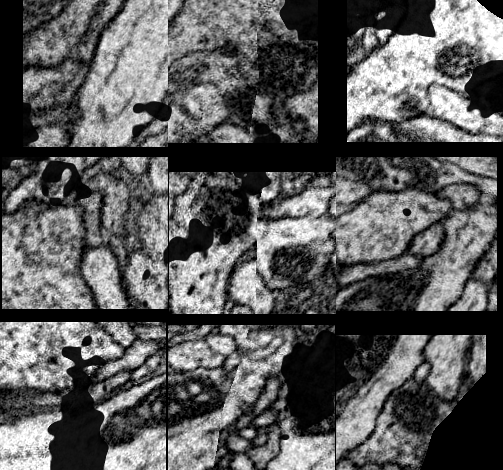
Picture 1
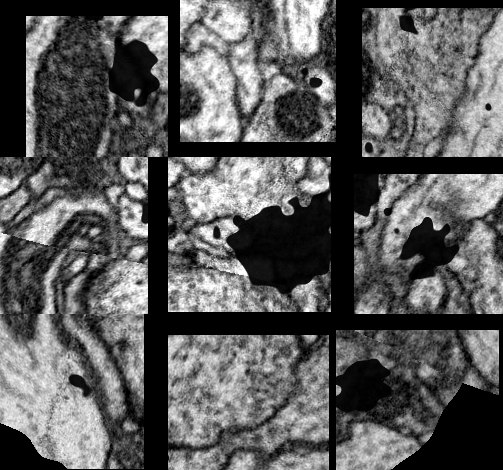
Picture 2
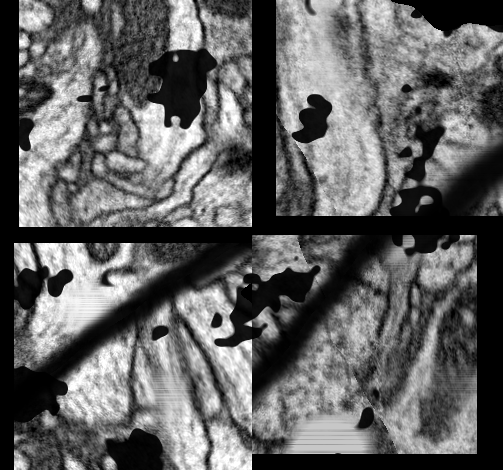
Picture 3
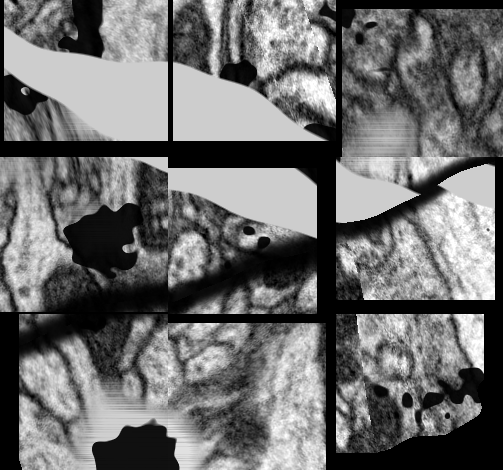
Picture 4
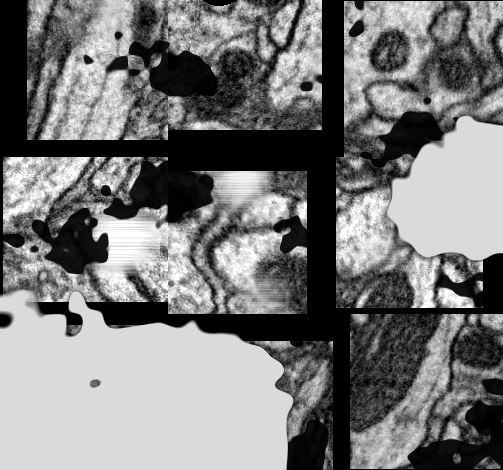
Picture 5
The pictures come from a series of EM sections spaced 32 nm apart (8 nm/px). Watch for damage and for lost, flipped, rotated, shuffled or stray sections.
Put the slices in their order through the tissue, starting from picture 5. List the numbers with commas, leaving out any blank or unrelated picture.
5, 3, 1, 4, 2

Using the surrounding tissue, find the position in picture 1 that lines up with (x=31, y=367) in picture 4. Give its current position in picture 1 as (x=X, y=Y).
(x=447, y=369)

